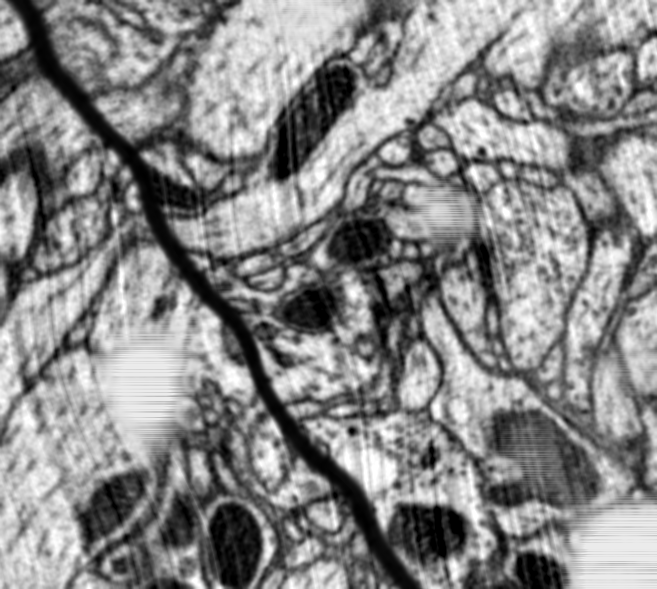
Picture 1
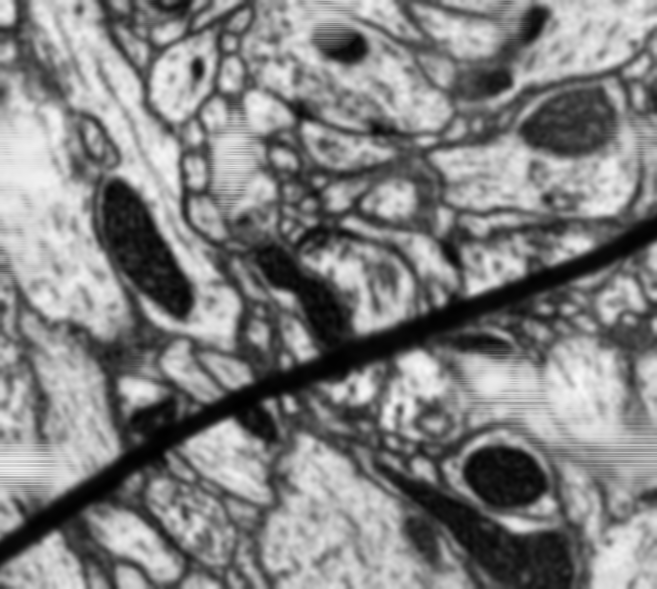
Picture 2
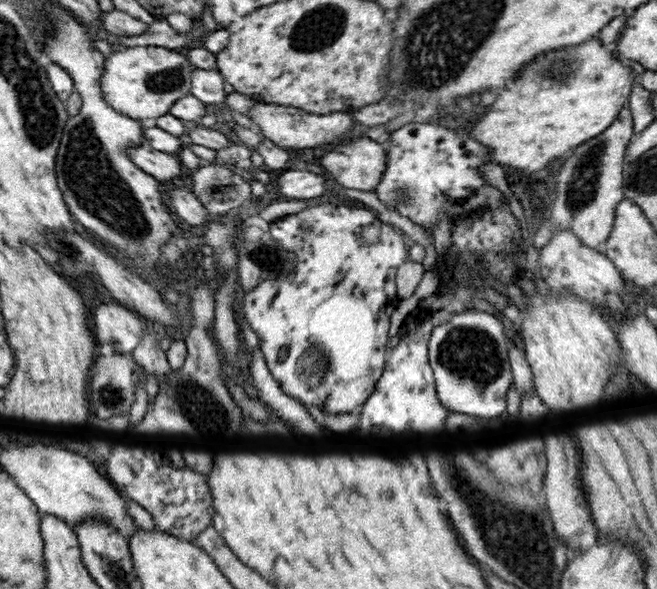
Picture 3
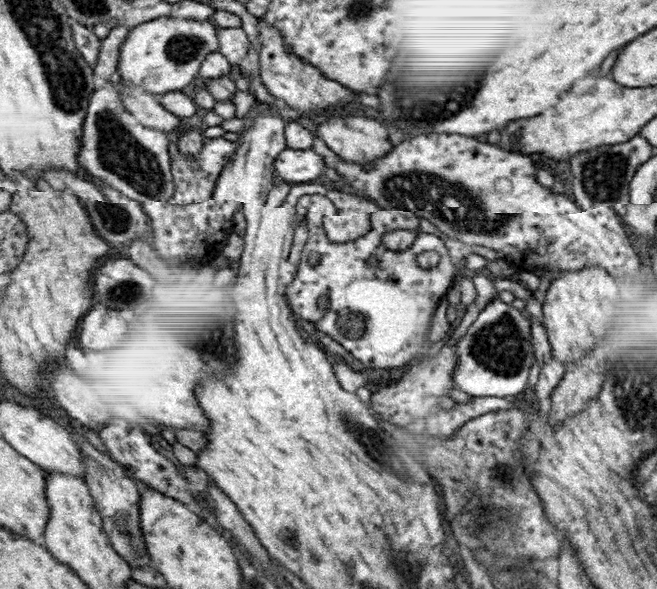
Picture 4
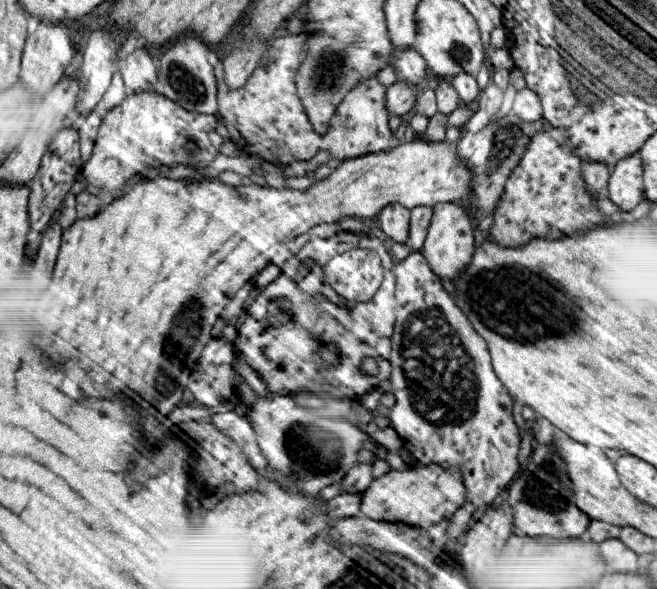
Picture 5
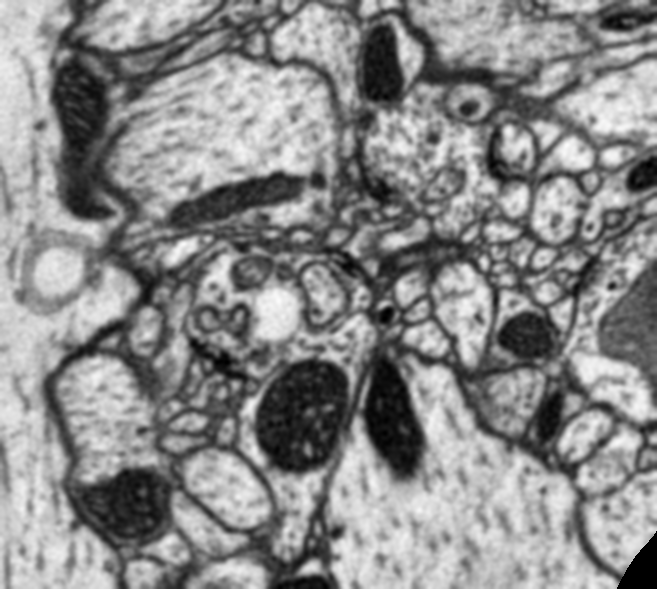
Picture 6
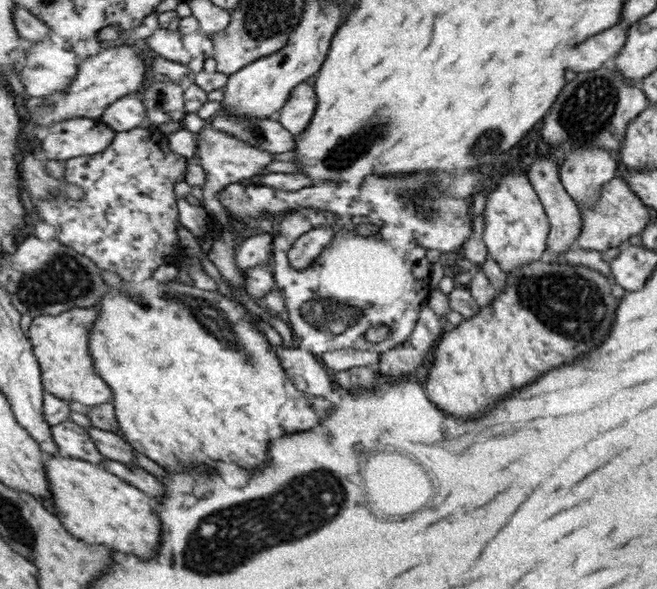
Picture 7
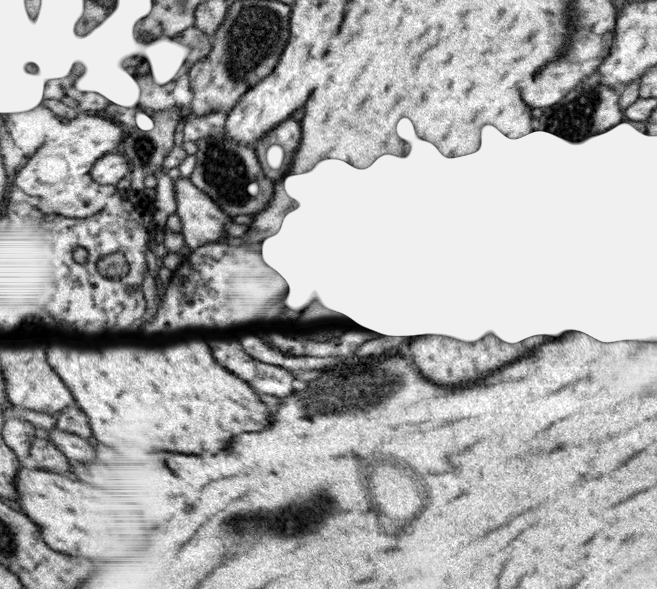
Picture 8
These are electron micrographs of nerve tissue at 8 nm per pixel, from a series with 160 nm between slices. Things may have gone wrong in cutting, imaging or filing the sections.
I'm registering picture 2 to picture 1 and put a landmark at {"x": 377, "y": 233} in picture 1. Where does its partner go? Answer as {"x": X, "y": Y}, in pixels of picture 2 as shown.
{"x": 281, "y": 228}

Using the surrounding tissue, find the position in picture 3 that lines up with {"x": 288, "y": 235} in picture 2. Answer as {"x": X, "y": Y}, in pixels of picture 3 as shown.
{"x": 273, "y": 206}

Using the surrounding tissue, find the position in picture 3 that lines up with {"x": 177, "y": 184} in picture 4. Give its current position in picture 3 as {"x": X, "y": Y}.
{"x": 154, "y": 210}

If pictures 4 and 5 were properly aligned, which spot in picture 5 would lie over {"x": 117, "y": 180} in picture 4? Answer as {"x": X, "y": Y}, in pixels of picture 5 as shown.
{"x": 297, "y": 65}

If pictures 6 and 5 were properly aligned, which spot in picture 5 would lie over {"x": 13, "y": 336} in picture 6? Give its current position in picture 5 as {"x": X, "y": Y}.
{"x": 156, "y": 508}

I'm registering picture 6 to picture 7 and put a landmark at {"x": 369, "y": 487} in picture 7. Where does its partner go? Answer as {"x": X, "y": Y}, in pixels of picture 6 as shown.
{"x": 72, "y": 237}

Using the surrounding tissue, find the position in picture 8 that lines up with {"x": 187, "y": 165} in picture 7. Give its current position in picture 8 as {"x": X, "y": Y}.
{"x": 177, "y": 230}

